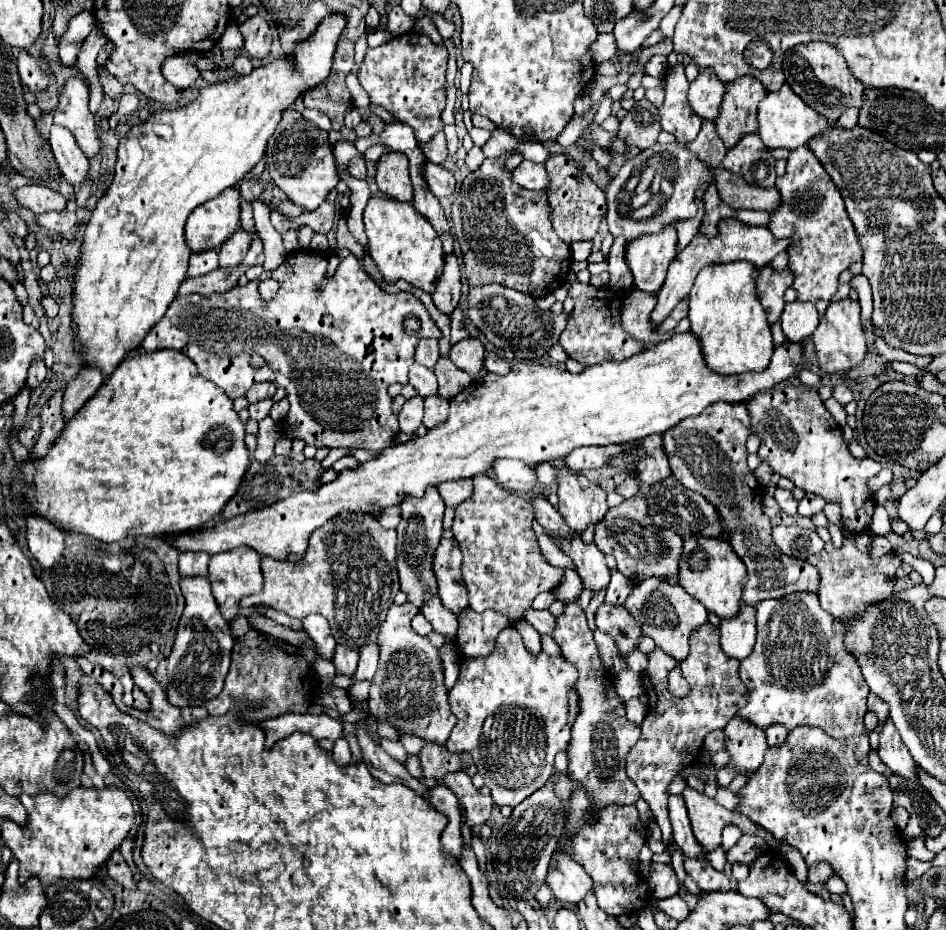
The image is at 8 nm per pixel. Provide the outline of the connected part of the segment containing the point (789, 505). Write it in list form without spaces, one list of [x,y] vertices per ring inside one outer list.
[[[776,488],[774,498],[776,498],[776,502],[780,504],[782,512],[786,512],[786,514],[796,514],[796,506],[798,506],[798,502],[796,502],[796,498],[794,498],[794,494],[792,494],[790,490]]]

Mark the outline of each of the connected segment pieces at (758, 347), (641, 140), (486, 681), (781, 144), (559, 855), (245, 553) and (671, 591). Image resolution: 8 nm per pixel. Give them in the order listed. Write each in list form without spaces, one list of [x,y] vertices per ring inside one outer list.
[[[746,262],[712,264],[702,268],[690,292],[690,330],[700,338],[706,364],[718,374],[764,370],[770,364],[772,334],[752,276],[754,266]]]
[[[646,98],[636,102],[632,110],[624,116],[618,128],[618,138],[628,146],[638,146],[640,150],[650,148],[660,134],[660,118],[658,108]]]
[[[514,626],[502,630],[496,638],[494,652],[486,658],[468,658],[460,666],[460,676],[452,690],[448,690],[448,700],[454,716],[458,718],[452,728],[446,748],[450,752],[468,752],[484,778],[484,786],[490,788],[494,802],[502,806],[518,806],[530,794],[534,794],[542,784],[546,784],[554,772],[554,756],[566,750],[570,742],[570,726],[578,714],[578,694],[574,682],[578,680],[578,670],[562,656],[550,658],[548,654],[532,654],[526,650],[522,636]]]
[[[786,82],[782,84],[780,90],[768,92],[758,106],[758,134],[762,136],[768,148],[794,150],[828,128],[830,128],[828,120],[824,116],[818,116],[814,108],[810,108],[802,98],[798,98],[798,94],[794,94],[794,90]]]
[[[556,852],[552,856],[546,884],[550,884],[550,890],[558,900],[570,904],[578,904],[586,896],[586,892],[592,890],[590,876],[564,852]]]
[[[234,548],[230,552],[220,552],[218,556],[210,558],[208,566],[208,580],[212,582],[212,594],[220,606],[222,616],[230,622],[238,614],[238,602],[242,596],[258,594],[262,590],[262,572],[260,572],[260,558],[258,552],[252,548]]]
[[[646,578],[634,584],[630,596],[624,602],[626,610],[634,616],[638,626],[646,636],[650,636],[658,648],[670,654],[676,662],[682,662],[688,656],[688,636],[694,628],[702,626],[708,620],[708,612],[698,600],[694,600],[678,582]]]

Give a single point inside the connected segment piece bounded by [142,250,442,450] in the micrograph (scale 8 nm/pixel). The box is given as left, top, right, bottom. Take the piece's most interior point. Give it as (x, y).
(336, 343)

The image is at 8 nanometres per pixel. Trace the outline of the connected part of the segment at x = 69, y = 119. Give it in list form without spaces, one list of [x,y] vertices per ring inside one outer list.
[[[70,78],[62,90],[60,104],[54,112],[54,124],[72,132],[86,158],[94,158],[100,148],[100,134],[94,114],[88,110],[88,86],[80,78]]]

